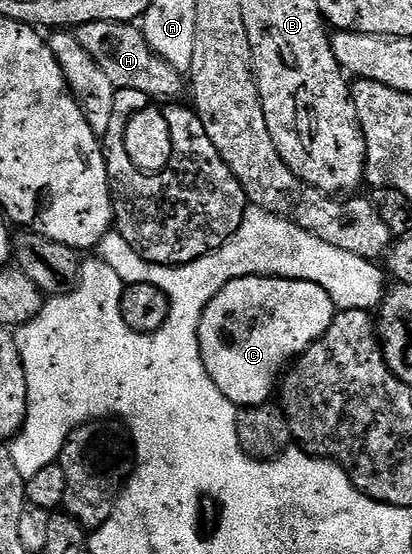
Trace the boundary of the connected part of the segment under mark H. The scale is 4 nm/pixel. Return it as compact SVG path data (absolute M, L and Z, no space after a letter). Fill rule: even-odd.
M87 22L75 30L79 42L93 55L95 62L111 78L114 89L130 88L139 90L149 96L153 102L173 102L182 91L186 91L187 84L182 73L176 72L167 61L159 58L151 50L147 38L142 34L136 23L123 22Z

